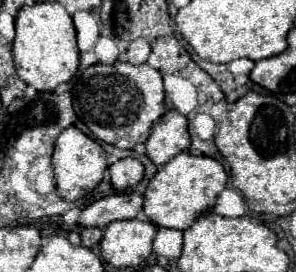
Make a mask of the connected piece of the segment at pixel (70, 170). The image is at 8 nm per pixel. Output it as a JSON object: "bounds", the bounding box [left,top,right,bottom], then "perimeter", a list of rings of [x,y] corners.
{"bounds":[52,126,106,200],"perimeter":[[[68,126],[58,136],[52,164],[54,164],[58,196],[64,200],[78,200],[82,190],[92,190],[102,180],[102,174],[106,168],[106,158],[104,158],[104,150],[100,148],[100,144],[96,144],[92,138],[82,134],[76,126]]]}

